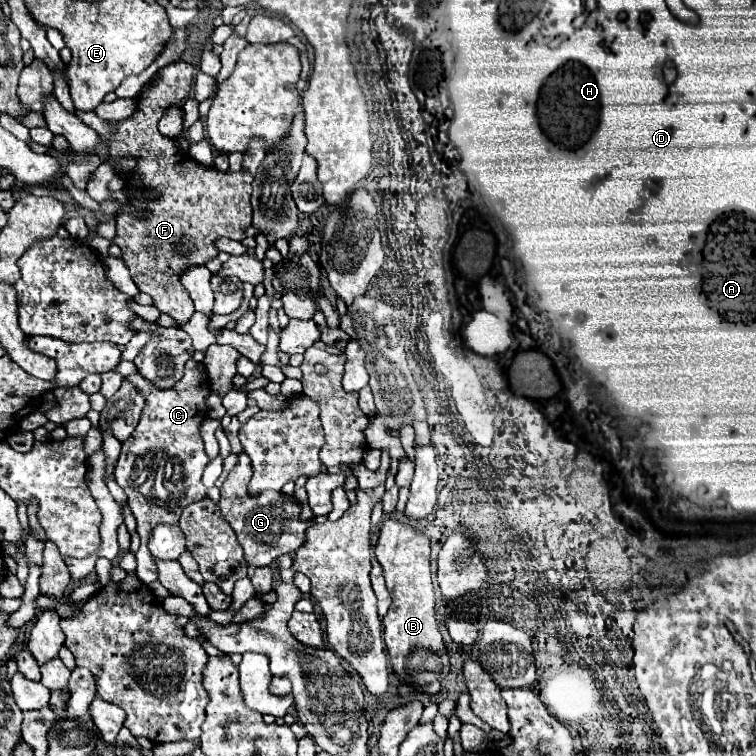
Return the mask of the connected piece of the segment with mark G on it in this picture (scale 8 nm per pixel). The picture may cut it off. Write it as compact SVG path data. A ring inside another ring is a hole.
M241 451L235 469L229 473L227 481L221 487L219 509L237 533L237 539L245 549L247 563L251 567L265 567L271 565L271 561L279 555L295 553L305 543L305 531L313 527L315 521L301 521L301 503L297 501L297 497L291 499L283 491L259 491L257 495L251 495L247 489L251 475L251 461L249 457L245 457L245 451Z

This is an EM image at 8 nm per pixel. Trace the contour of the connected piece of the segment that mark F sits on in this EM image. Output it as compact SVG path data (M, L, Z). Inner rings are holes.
M175 61L155 75L151 85L139 95L137 99L137 111L123 119L117 121L113 127L113 133L103 141L107 147L109 157L135 157L137 167L125 175L125 181L137 189L149 189L157 193L155 199L151 197L131 197L129 203L135 207L133 211L123 211L117 215L117 233L113 243L119 245L123 251L123 261L127 269L131 271L131 277L135 285L139 287L141 293L147 293L153 297L155 307L175 319L177 323L187 323L191 315L195 313L193 301L189 301L189 293L185 293L185 287L181 283L181 275L189 267L203 267L209 259L217 257L219 249L215 247L215 241L219 237L229 237L243 241L245 239L245 229L251 227L251 183L253 175L245 169L241 171L217 171L215 167L205 167L197 163L187 151L181 151L175 145L175 139L165 137L157 129L157 119L163 115L169 107L173 105L183 105L183 101L191 95L191 87L195 81L195 67L185 61ZM137 211L147 211L147 217L137 217Z

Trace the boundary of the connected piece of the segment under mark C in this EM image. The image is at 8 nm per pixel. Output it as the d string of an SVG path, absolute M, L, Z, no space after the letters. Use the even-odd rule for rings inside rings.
M193 359L187 361L183 379L177 381L175 387L171 389L157 389L141 375L131 375L127 379L133 381L137 389L141 389L147 405L141 413L137 429L121 447L121 455L115 467L115 481L127 495L127 503L137 519L137 533L141 535L141 547L135 553L137 577L145 585L151 585L153 581L157 581L157 567L147 549L147 539L153 527L159 523L177 525L181 511L189 503L201 501L207 495L201 483L201 475L209 463L209 457L203 449L199 427L201 421L207 417L205 397L209 395L209 385L207 385L205 367ZM157 491L171 491L171 511L155 505Z

